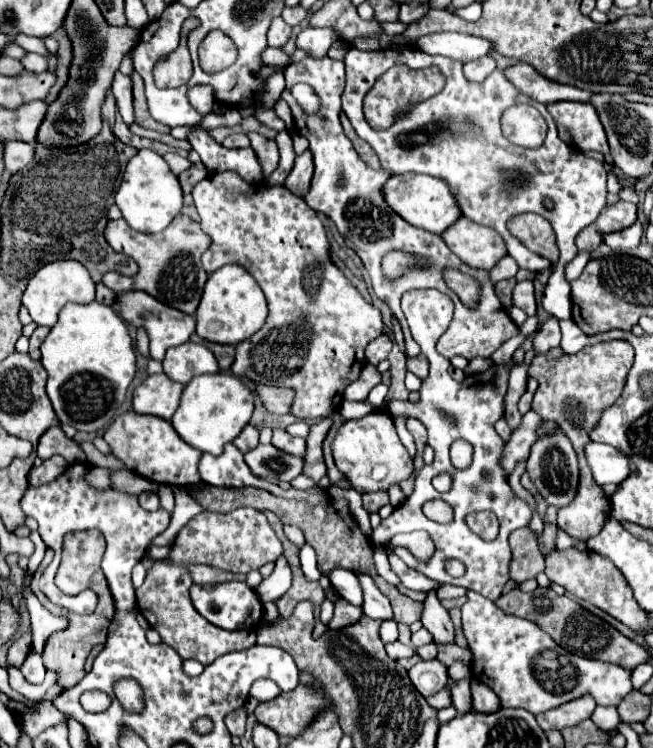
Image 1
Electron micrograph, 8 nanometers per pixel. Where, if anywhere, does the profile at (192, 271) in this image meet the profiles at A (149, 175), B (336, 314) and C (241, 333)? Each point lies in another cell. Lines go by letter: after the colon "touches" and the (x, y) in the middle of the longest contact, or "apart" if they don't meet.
A: touches (147, 232)
B: touches (206, 248)
C: touches (201, 295)

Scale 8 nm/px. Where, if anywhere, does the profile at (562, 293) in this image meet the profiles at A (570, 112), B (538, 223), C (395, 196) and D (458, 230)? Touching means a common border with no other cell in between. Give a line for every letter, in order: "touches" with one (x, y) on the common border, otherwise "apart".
A: touches (557, 131)
B: touches (527, 247)
C: touches (437, 178)
D: touches (488, 227)

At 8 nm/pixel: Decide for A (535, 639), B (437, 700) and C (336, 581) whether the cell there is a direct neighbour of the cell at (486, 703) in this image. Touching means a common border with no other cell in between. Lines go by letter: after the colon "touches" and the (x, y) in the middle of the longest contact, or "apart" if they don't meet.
A: touches (490, 689)
B: apart
C: apart

